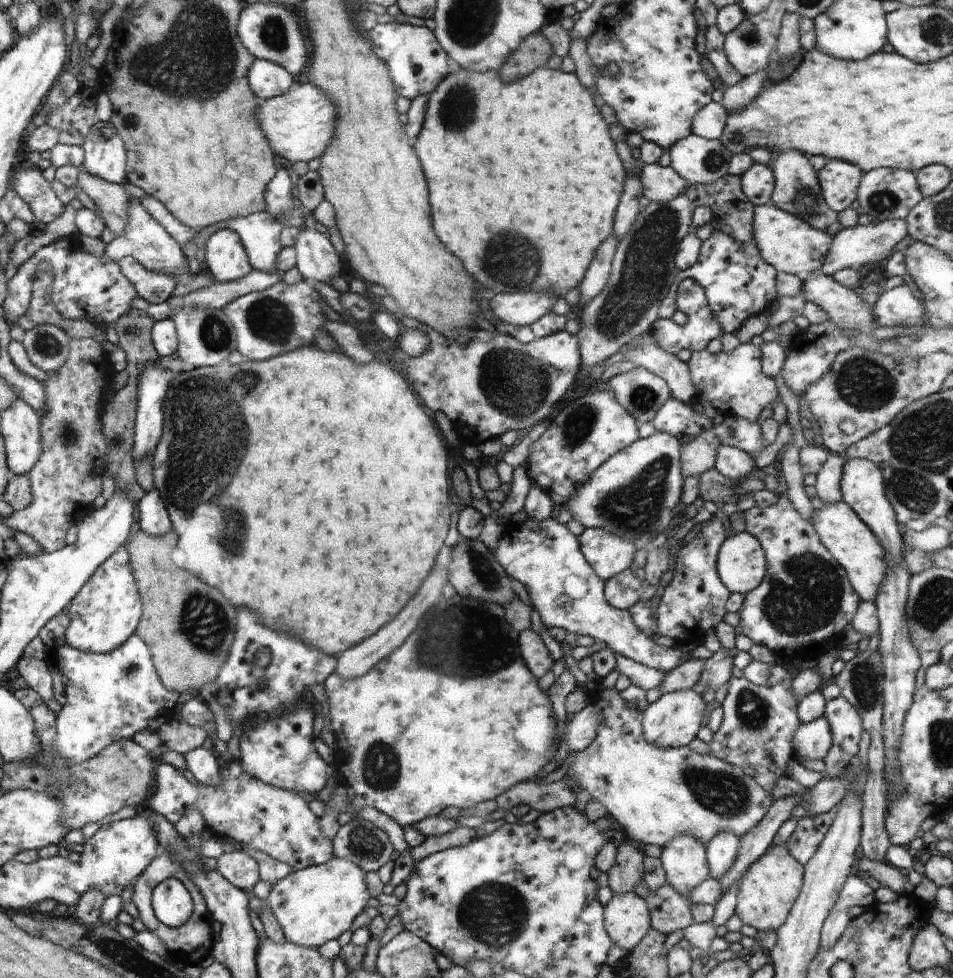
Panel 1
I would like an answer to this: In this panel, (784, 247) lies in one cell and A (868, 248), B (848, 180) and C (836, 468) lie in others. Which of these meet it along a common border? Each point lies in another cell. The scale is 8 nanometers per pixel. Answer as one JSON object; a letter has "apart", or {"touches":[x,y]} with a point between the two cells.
{"A":{"touches":[826,252]},"B":"apart","C":"apart"}

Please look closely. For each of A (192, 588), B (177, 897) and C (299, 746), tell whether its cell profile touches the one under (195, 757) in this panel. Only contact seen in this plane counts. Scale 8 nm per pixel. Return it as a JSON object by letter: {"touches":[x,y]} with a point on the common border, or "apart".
{"A":"apart","B":"apart","C":"apart"}

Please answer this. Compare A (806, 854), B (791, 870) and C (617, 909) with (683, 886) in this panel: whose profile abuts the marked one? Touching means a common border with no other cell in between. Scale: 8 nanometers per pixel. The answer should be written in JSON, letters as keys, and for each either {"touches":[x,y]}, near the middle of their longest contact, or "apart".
{"A":"apart","B":"apart","C":"apart"}

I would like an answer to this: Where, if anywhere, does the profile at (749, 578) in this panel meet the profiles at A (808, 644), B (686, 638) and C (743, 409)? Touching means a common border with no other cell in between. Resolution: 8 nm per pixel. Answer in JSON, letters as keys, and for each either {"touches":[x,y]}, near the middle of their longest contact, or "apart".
{"A":{"touches":[764,558]},"B":{"touches":[717,570]},"C":"apart"}

